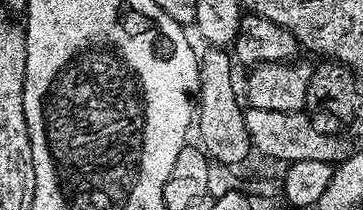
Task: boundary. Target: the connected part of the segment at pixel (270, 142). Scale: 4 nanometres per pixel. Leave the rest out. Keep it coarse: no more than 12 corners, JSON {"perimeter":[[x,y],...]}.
{"perimeter":[[248,107],[251,147],[282,162],[332,166],[346,135],[322,132],[306,111]]}

